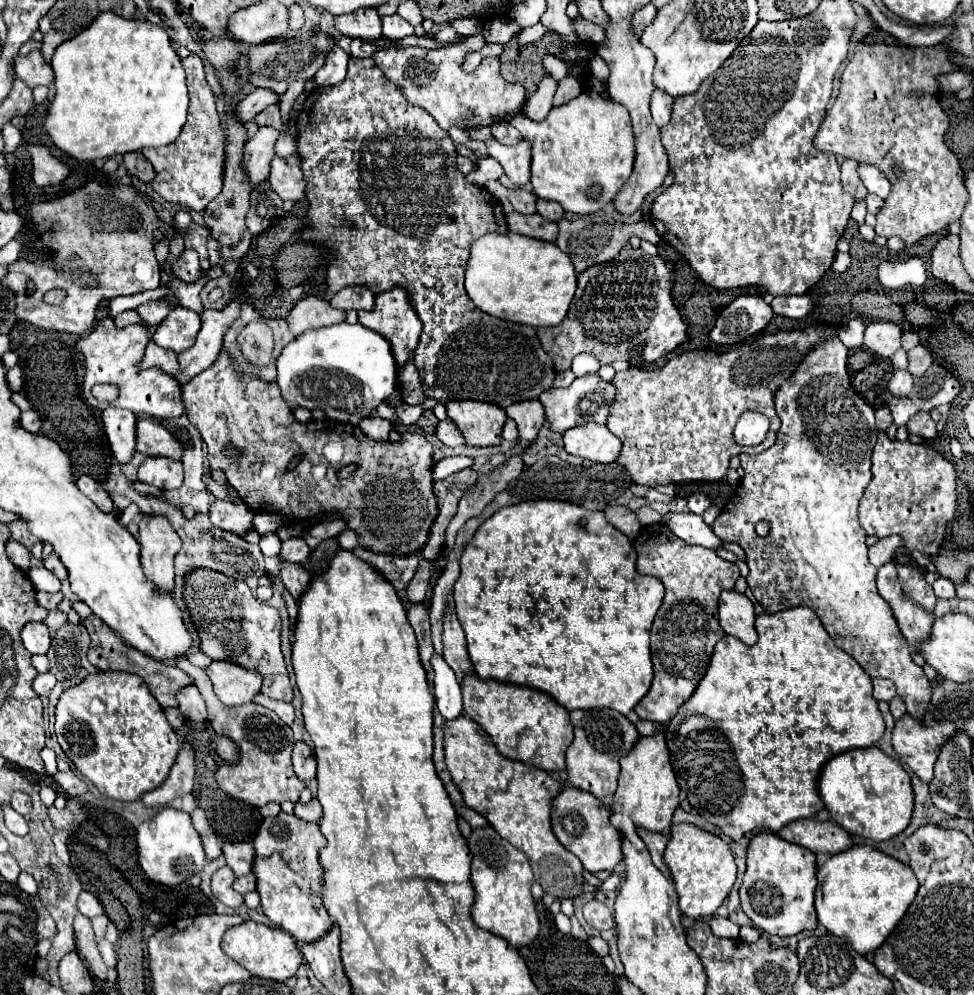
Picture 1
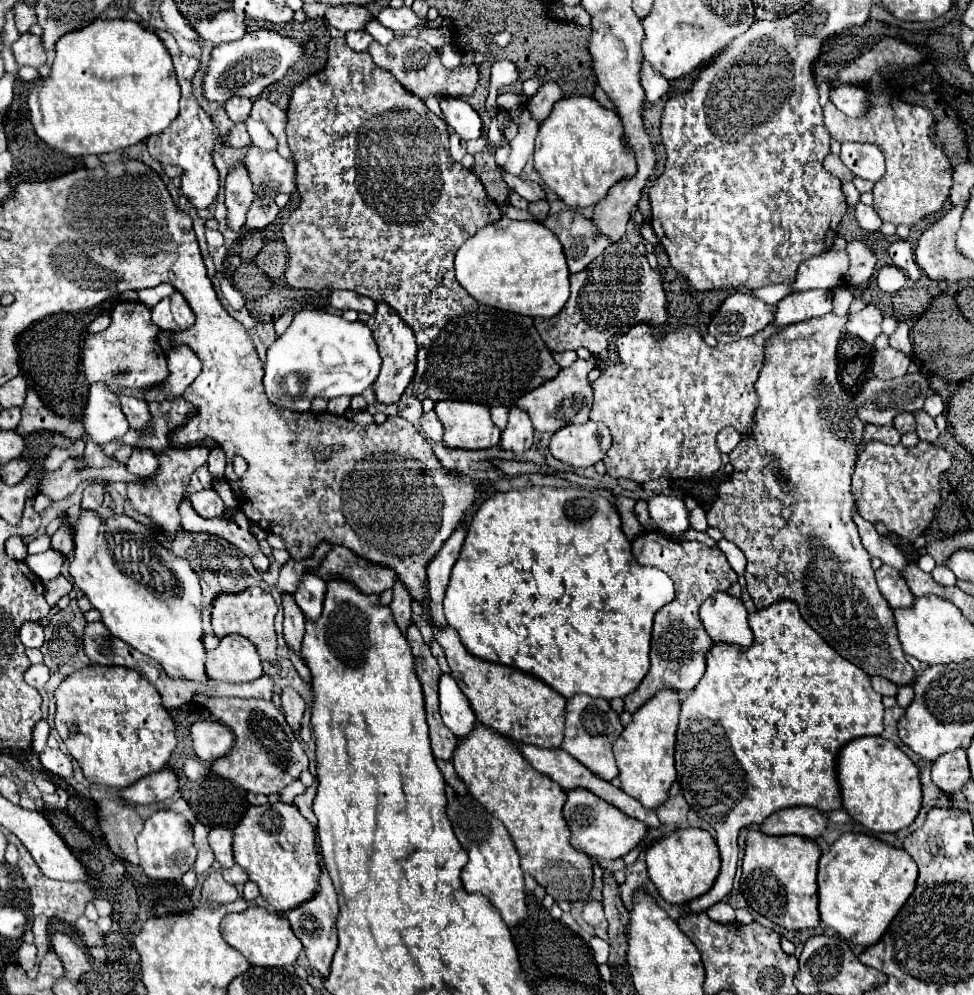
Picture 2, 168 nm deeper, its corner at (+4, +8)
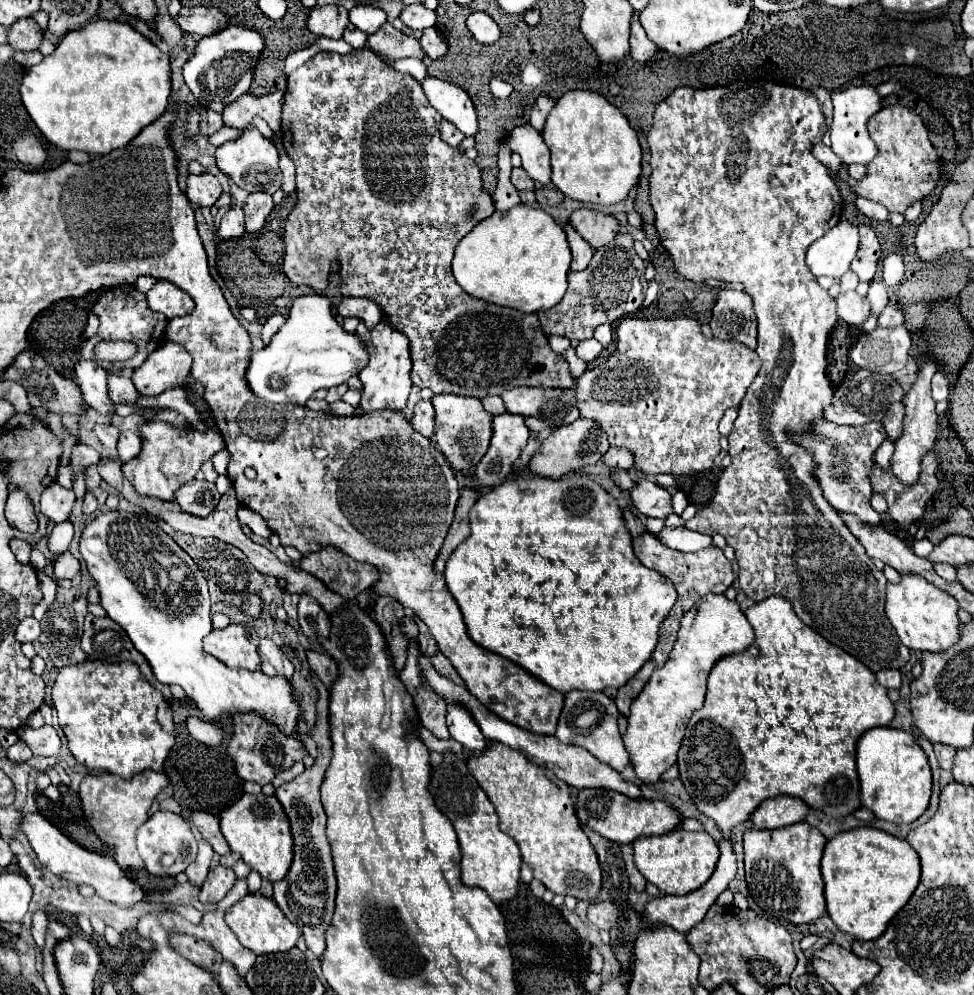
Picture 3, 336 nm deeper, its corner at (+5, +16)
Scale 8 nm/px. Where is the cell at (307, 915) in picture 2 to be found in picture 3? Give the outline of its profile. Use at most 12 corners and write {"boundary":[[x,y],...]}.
{"boundary":[[311,672],[323,746],[275,790],[295,858],[273,900],[321,958],[335,910],[335,872],[319,786],[331,762],[329,690]]}

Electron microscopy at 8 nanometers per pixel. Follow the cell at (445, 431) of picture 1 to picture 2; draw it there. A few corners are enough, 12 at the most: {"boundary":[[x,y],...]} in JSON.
{"boundary":[[434,412],[422,414],[420,424],[426,438],[442,440],[444,428]]}

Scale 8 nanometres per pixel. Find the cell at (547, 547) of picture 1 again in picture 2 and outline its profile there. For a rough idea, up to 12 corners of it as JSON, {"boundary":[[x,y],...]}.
{"boundary":[[588,488],[488,498],[444,614],[564,698],[624,698],[674,582]]}

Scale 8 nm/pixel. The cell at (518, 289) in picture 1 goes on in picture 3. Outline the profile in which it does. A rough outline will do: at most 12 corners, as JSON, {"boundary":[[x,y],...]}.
{"boundary":[[547,212],[481,220],[451,266],[467,294],[525,314],[567,290],[571,250]]}

